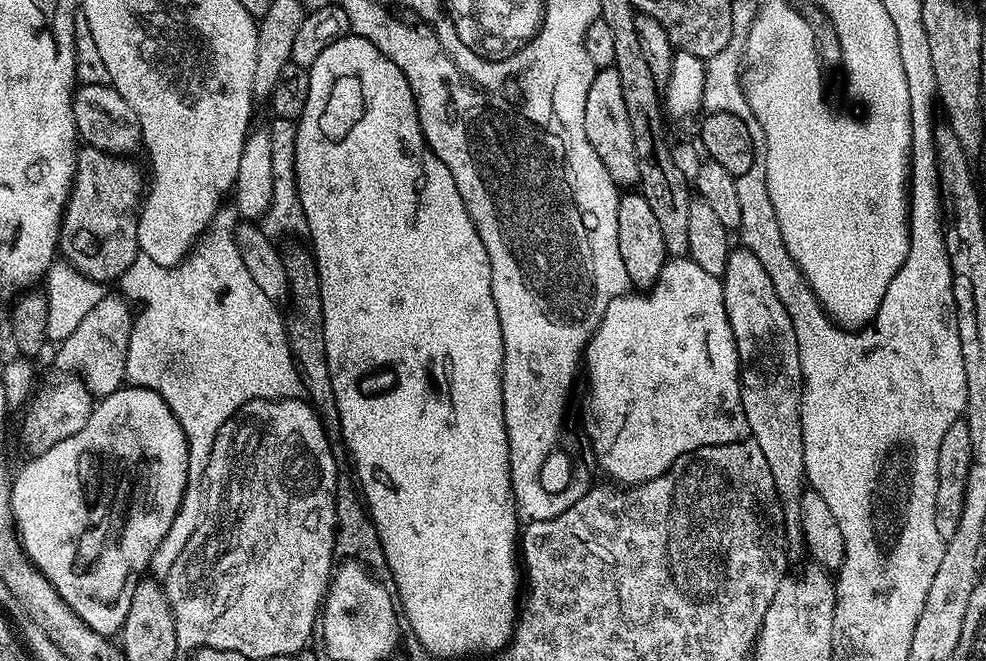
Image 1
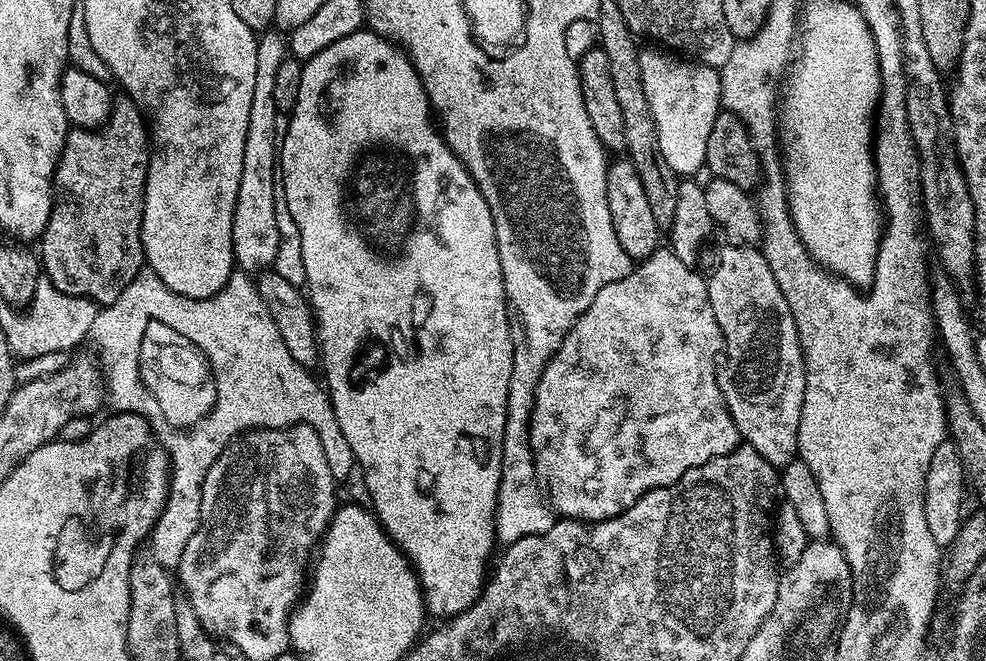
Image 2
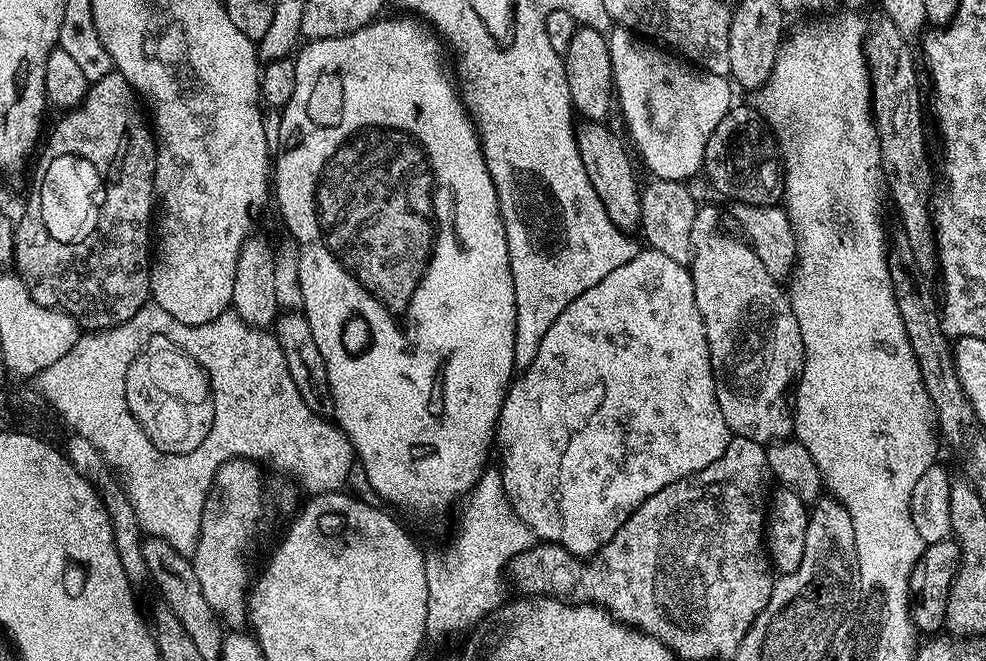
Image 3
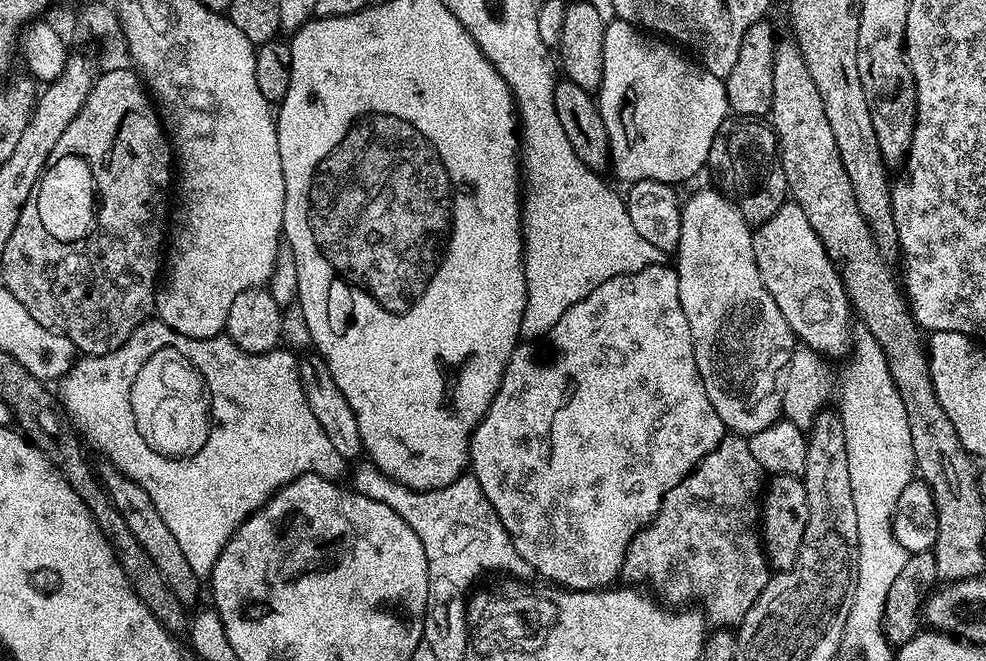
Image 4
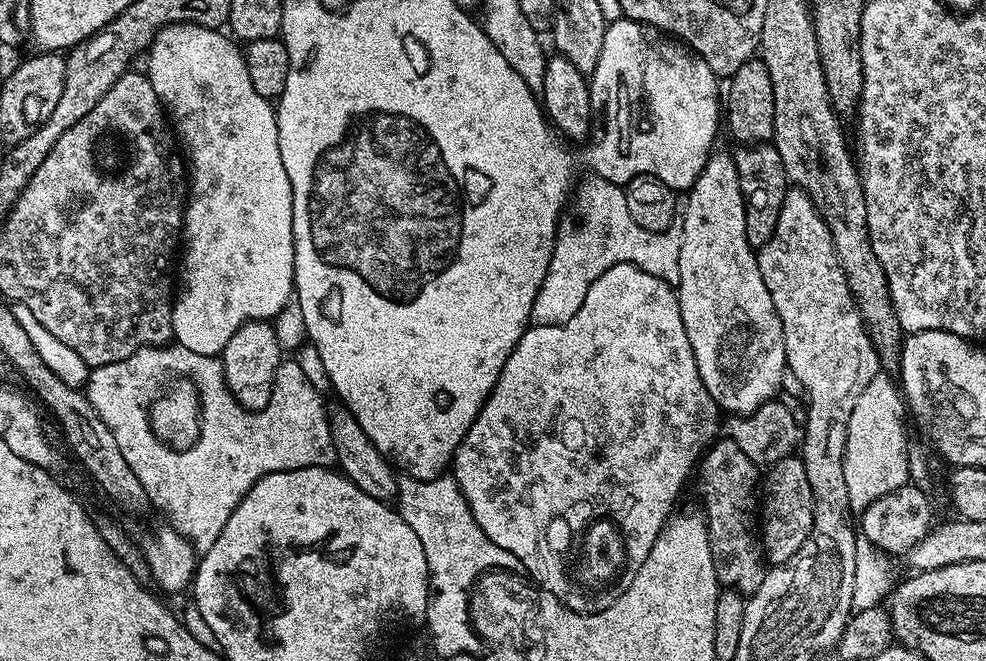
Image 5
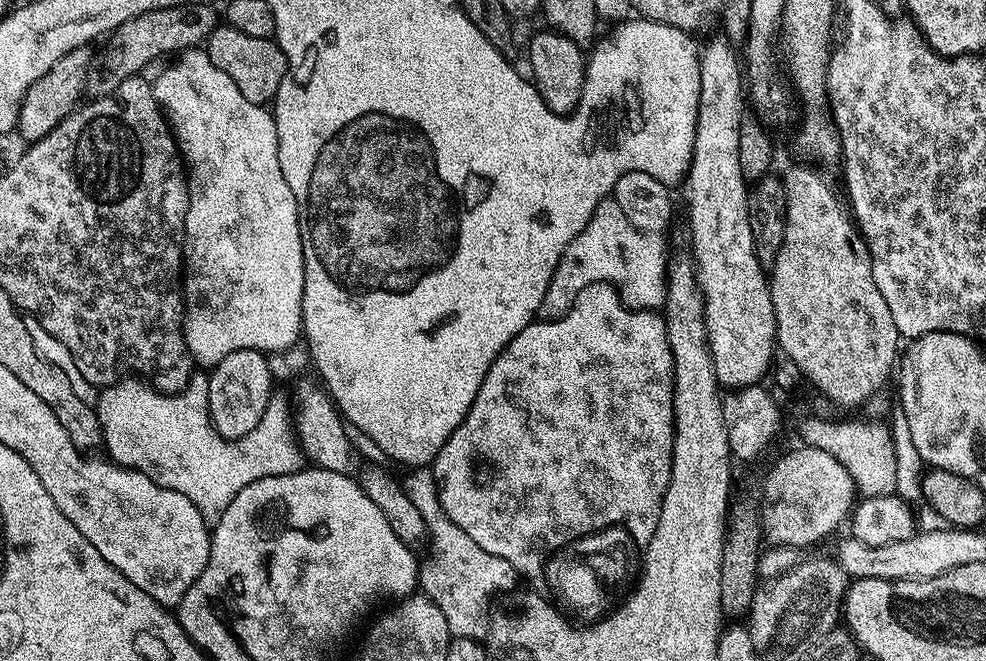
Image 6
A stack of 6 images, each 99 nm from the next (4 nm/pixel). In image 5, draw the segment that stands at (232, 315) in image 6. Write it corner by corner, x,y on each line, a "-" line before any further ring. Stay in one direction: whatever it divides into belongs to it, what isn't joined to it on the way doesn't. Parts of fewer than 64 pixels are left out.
167,24
156,33
146,53
150,58
147,78
154,86
154,94
158,94
160,103
164,105
171,127
182,145
182,152
186,157
186,180
190,185
190,199
184,210
182,229
184,269
181,272
179,269
178,287
175,289
172,301
172,335
175,343
181,344
186,350
194,350
194,354
220,356
226,342
234,338
234,334
242,325
247,324
249,320
271,321
284,309
286,302
294,294
296,267
294,266
294,234
292,233
292,191
290,178
286,174
286,166
282,166
282,154
278,150
276,110
265,96
258,94
258,90
254,90
254,82
250,82
250,72
244,61
241,45
223,31
197,24

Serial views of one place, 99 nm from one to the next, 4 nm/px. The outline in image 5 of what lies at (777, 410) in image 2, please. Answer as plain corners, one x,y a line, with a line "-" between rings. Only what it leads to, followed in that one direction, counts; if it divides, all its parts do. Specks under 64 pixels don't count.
713,151
702,170
702,174
692,183
691,188
687,189
686,196
688,196
688,205
685,208
683,205
682,220
684,216
684,224
682,223
682,227
680,228
680,233
682,234
682,254
678,254
678,274
680,275
678,295
680,297
682,326
686,326
686,334
690,338
690,346
694,350
694,358
698,362
698,374
702,378
702,382
706,386
710,398
714,398
716,407
728,414
749,416
751,412
758,410
758,406
762,406
767,400
773,399
779,393
776,391
779,390
784,376
786,380
788,359
786,358
786,342
784,341
782,322
778,318
778,310
774,310
774,302
770,298
770,290
766,290
766,282
762,282
762,270
758,270
758,262
756,261
757,249
752,248
750,242
746,242
744,195
738,182
738,170
736,169
736,161
733,153
731,151

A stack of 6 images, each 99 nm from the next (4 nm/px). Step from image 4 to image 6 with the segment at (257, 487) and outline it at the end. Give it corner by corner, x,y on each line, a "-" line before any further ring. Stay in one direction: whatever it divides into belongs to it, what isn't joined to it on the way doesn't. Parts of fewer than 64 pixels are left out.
193,375
185,388
171,394
157,392
143,379
132,379
121,378
115,384
107,385
99,393
94,405
100,428
104,431
103,447
108,448
107,455
123,468
134,468
146,473
153,482
166,490
178,490
178,494
186,494
186,498
190,498
190,502
198,506
205,520
215,522
224,513
226,506
234,502
234,494
238,494
242,486
250,486
250,482
258,482
258,478
299,472
305,467
306,457
300,451
296,439
294,412
290,407
289,397
287,400
280,394
273,395
258,426
254,426
250,434
237,440
226,440
216,433
216,427
208,413
207,375

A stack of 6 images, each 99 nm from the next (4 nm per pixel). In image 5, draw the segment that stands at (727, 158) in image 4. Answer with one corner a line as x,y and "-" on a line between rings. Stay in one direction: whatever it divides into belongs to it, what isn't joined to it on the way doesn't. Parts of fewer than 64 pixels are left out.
775,143
745,144
737,147
734,159
738,170
738,182
744,195
746,242
750,242
752,248
759,250
766,246
766,242
770,242
774,226
778,226
778,214
782,210
782,202
788,193
790,181

